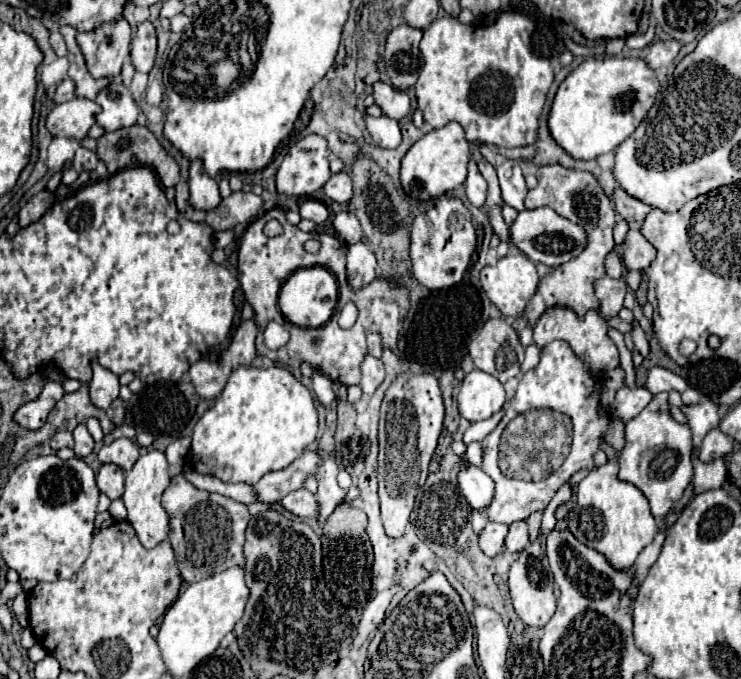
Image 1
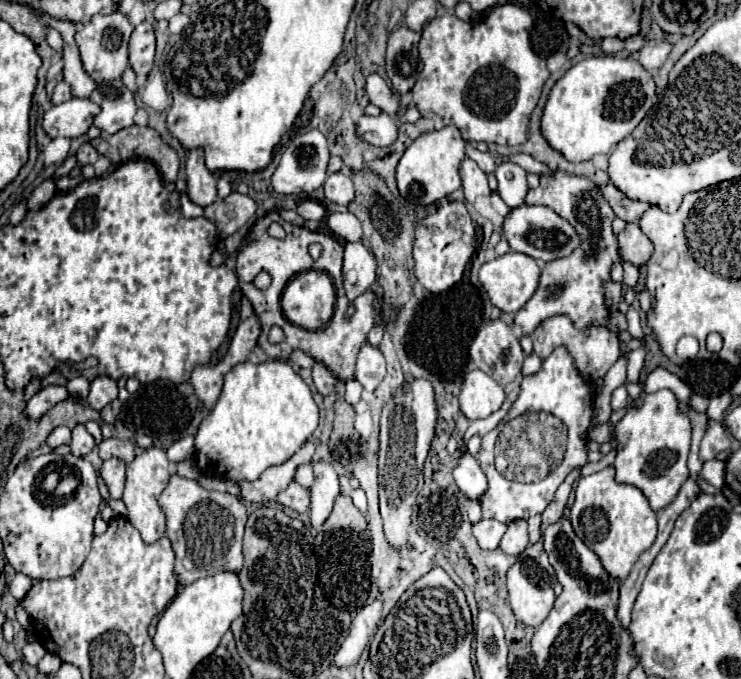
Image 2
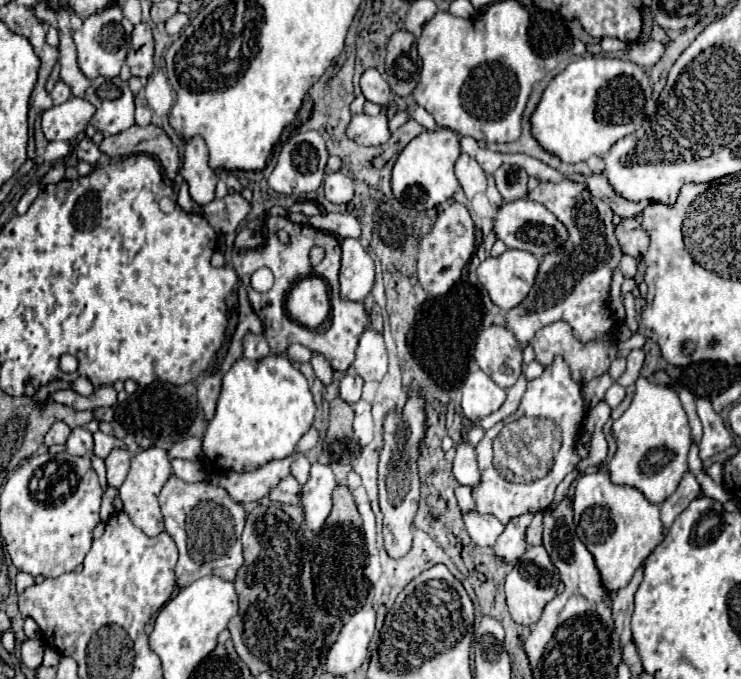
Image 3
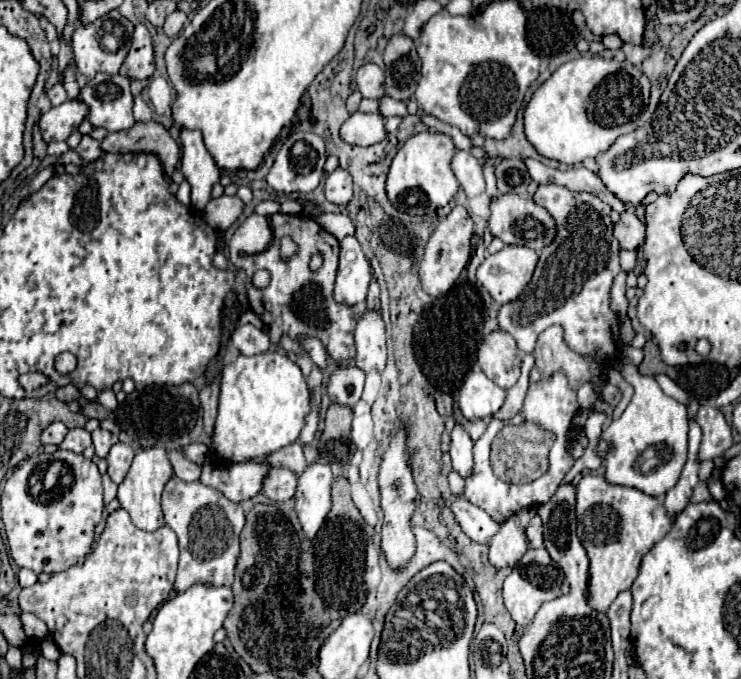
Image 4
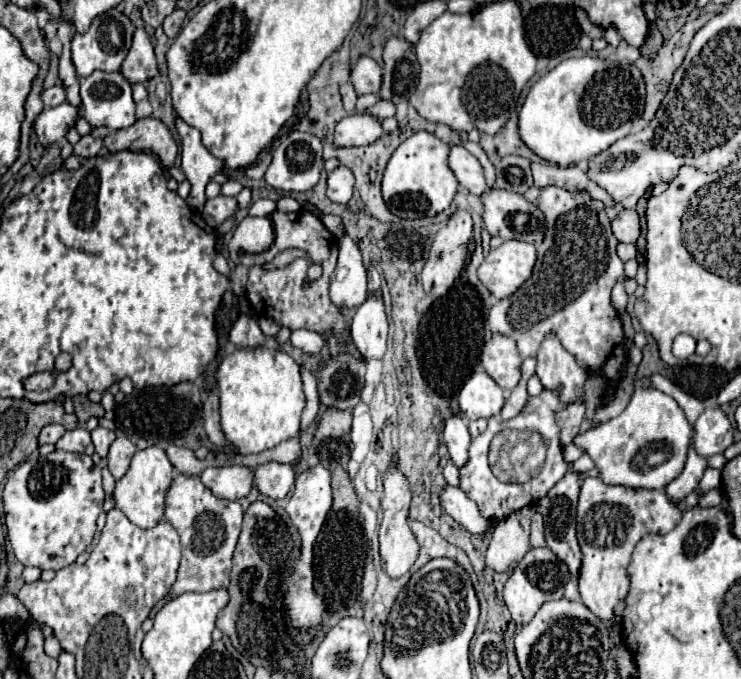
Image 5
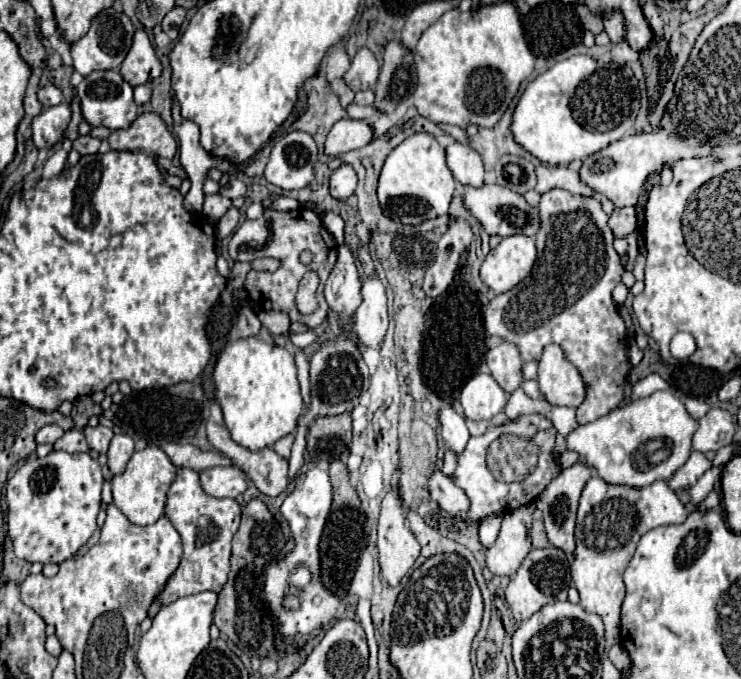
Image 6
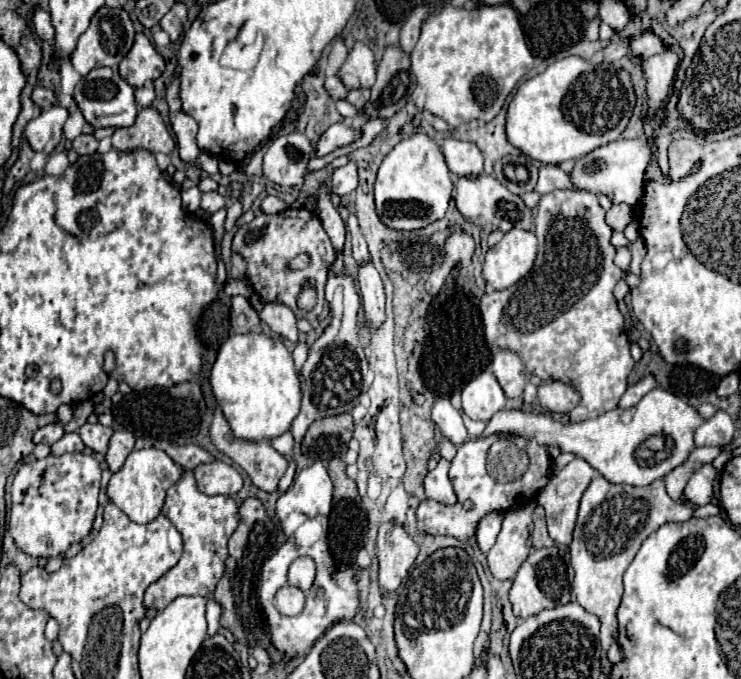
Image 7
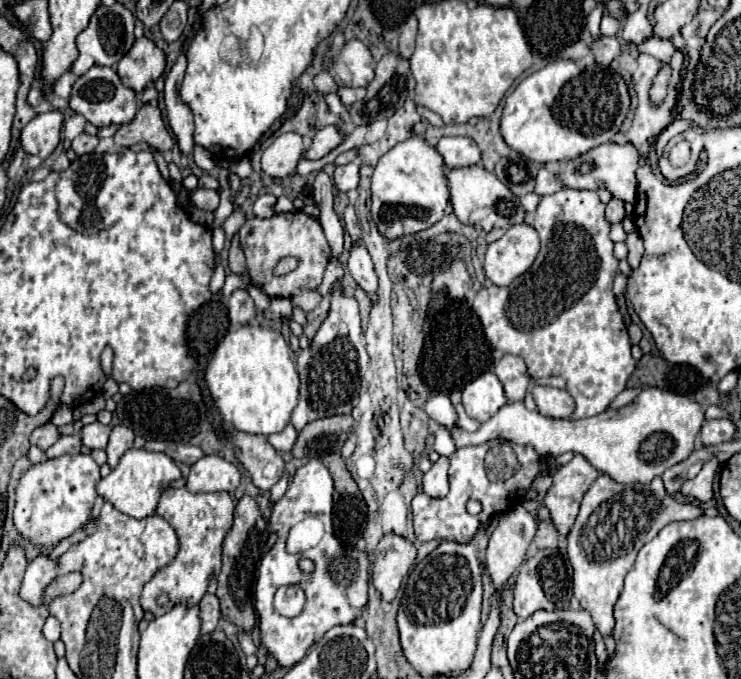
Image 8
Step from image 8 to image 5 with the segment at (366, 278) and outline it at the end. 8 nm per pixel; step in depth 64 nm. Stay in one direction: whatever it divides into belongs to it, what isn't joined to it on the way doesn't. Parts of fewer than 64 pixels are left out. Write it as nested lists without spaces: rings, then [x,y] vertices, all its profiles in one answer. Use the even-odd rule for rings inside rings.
[[[368,292],[366,302],[356,310],[350,334],[364,358],[382,358],[386,352],[388,318],[384,312],[382,292]]]

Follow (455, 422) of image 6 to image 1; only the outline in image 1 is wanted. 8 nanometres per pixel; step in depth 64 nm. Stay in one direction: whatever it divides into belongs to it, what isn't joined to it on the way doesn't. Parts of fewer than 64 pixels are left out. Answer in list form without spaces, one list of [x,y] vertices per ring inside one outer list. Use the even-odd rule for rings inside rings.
[[[466,464],[458,472],[458,488],[468,500],[468,504],[478,510],[484,510],[494,494],[494,484],[490,476],[480,466],[474,464]]]

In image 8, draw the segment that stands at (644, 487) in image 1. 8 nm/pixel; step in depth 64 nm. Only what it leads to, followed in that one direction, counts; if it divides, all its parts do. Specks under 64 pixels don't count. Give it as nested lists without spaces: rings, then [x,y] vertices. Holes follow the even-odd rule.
[[[642,388],[638,396],[620,410],[608,410],[584,420],[552,420],[540,412],[530,412],[524,402],[512,402],[500,408],[490,420],[482,422],[476,432],[466,432],[460,426],[450,428],[450,436],[456,448],[484,444],[488,440],[506,440],[514,444],[532,446],[540,456],[574,452],[582,454],[594,468],[612,476],[616,482],[640,482],[648,484],[654,476],[660,476],[666,468],[686,460],[694,450],[696,434],[704,422],[704,410],[688,396],[666,392],[660,388]],[[664,432],[672,438],[674,448],[670,456],[660,456],[652,442],[646,442],[652,434]]]

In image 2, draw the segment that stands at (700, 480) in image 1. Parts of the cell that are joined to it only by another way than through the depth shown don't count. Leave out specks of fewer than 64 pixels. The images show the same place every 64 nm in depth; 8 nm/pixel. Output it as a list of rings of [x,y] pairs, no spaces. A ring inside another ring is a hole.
[[[720,460],[704,462],[704,468],[702,468],[700,474],[702,474],[704,480],[708,480],[710,484],[714,484],[716,488],[724,486],[724,462],[720,462]]]

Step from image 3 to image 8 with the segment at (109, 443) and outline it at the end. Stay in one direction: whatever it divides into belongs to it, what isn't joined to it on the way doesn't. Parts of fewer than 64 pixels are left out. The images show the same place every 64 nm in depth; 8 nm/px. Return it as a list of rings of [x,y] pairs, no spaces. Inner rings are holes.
[[[92,422],[82,428],[82,444],[88,448],[106,448],[110,432],[112,432],[112,426]]]

